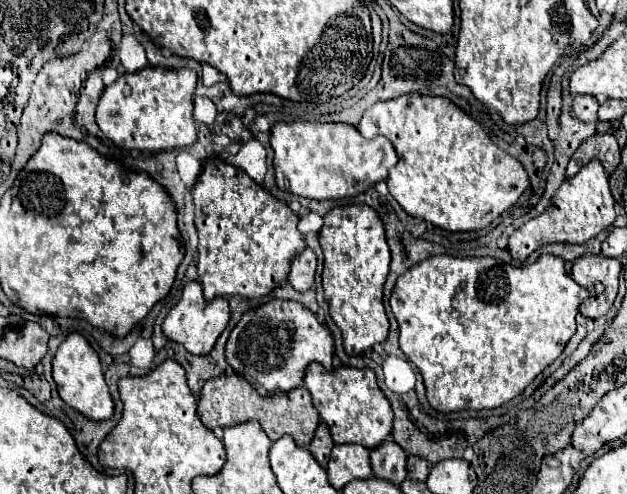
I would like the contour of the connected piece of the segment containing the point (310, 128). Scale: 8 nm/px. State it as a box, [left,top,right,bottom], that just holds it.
[270,121,398,199]

